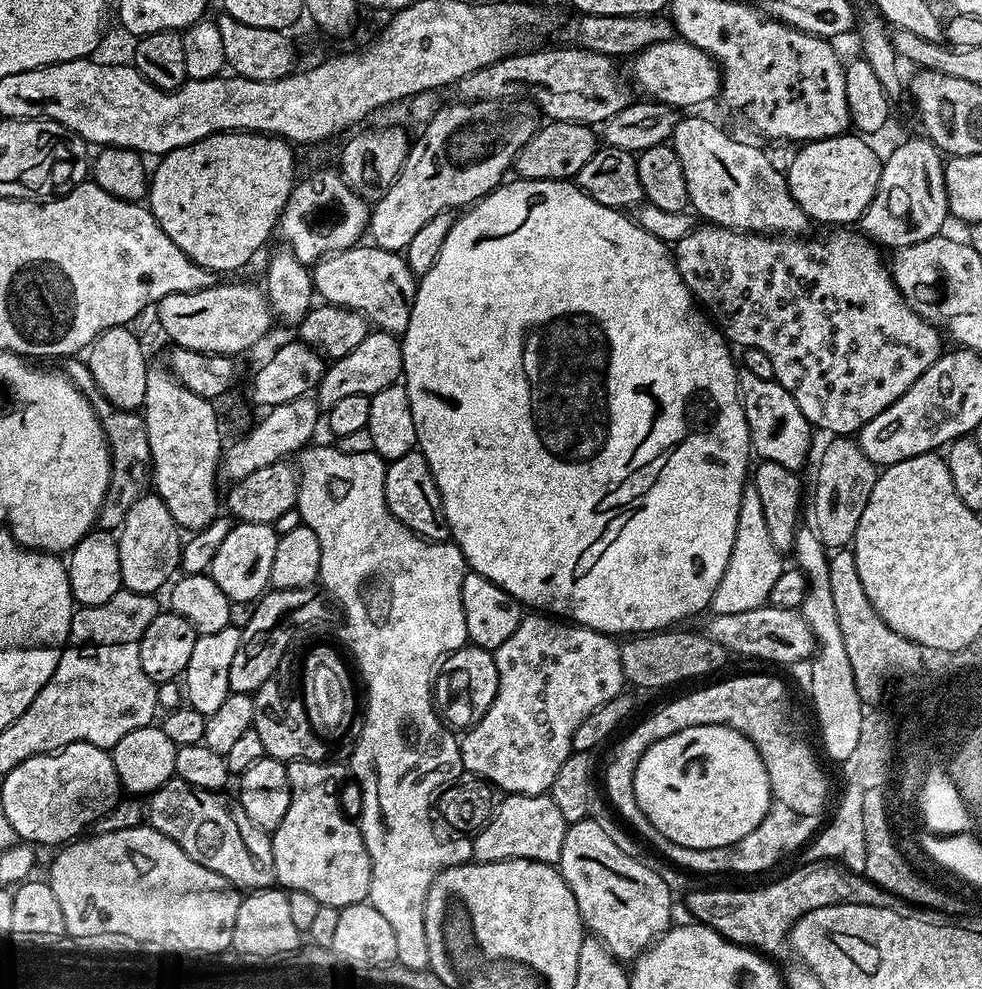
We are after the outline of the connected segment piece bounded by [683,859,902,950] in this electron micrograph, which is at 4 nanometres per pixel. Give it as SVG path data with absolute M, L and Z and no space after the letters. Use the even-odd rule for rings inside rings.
M834 859L816 860L812 863L804 862L800 866L801 868L786 873L781 880L776 880L773 884L764 884L761 888L700 888L697 892L690 893L689 896L685 895L683 902L689 908L695 923L713 928L722 938L731 943L755 950L776 948L783 940L785 943L792 927L796 925L796 920L815 908L831 904L857 904L858 906L895 909L901 907L902 901L894 894L882 890L877 884L870 882L867 876L859 872L852 872Z

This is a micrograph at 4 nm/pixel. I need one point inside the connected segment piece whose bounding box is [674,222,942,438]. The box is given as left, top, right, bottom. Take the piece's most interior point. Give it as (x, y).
(845, 344)

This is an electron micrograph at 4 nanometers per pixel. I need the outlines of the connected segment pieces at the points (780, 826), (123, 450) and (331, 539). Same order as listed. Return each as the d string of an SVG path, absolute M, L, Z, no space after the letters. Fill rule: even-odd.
M779 802L770 806L767 815L745 838L730 846L707 847L706 850L694 850L693 847L678 846L670 842L665 836L659 835L656 830L646 832L642 836L645 841L653 843L670 861L684 866L688 870L700 874L758 874L774 867L780 860L795 851L797 853L819 829L820 820L817 816L798 814L788 806Z
M79 355L69 356L63 361L64 375L71 376L76 389L92 403L94 414L102 426L105 438L108 439L108 453L112 459L112 473L106 490L106 498L102 502L102 510L96 519L103 531L115 533L124 525L126 514L130 514L130 506L139 496L145 495L150 484L152 459L150 458L150 437L146 434L146 422L139 411L131 408L119 408L98 390L98 382L94 382L94 374L90 374L87 363Z
M317 443L315 446L309 446L299 453L298 459L300 459L300 464L298 463L298 475L300 478L300 485L298 486L298 498L296 499L295 511L300 513L301 521L306 525L310 526L310 530L314 530L314 534L318 534L318 546L322 546L322 562L320 563L320 578L319 583L322 585L323 591L327 592L329 597L335 598L336 596L340 599L340 604L344 607L344 620L348 625L344 628L344 633L342 633L342 639L345 644L348 645L349 650L352 652L352 657L358 662L360 667L360 674L364 681L364 686L366 689L366 707L364 710L364 725L360 727L360 734L356 737L354 743L351 745L350 751L352 751L352 768L350 764L350 772L356 775L356 780L360 783L360 792L362 794L362 814L358 817L358 823L360 826L360 832L363 834L363 842L367 848L367 852L370 854L371 860L371 886L369 890L369 903L371 903L380 914L385 915L386 922L393 927L396 931L396 937L398 938L398 954L396 955L397 961L404 967L409 967L410 970L422 971L428 968L428 951L426 950L426 930L425 930L425 900L431 895L433 884L435 883L436 876L443 869L448 868L451 865L460 865L467 864L472 860L473 856L473 839L467 835L460 834L455 838L456 840L448 840L446 842L439 840L434 832L432 826L432 816L434 820L434 799L437 793L439 793L445 786L461 779L462 773L464 772L464 763L460 757L460 741L458 739L457 733L453 731L449 725L445 724L440 718L439 712L436 710L434 703L434 673L438 668L438 661L445 654L449 652L457 652L458 649L465 647L469 643L468 631L466 630L466 614L462 610L462 582L464 581L464 573L466 571L466 565L464 563L464 555L460 552L460 547L451 542L437 542L434 540L425 540L423 536L419 536L417 532L412 532L409 528L402 523L398 518L394 518L394 514L388 508L388 503L384 497L384 470L386 467L385 461L381 460L375 452L370 451L368 453L344 453L342 450L335 446L329 446ZM415 780L425 780L424 785L415 785Z

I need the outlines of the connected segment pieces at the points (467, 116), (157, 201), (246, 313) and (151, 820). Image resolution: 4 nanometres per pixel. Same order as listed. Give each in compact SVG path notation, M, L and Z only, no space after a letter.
M513 98L503 102L469 100L455 103L445 103L434 118L423 125L419 133L421 136L417 140L415 137L414 143L408 149L408 157L398 178L388 187L387 192L375 201L367 226L370 236L372 232L371 243L375 247L403 253L410 238L414 238L414 234L418 234L418 230L422 230L422 226L426 226L430 218L434 218L434 214L471 206L500 187L516 161L518 150L522 150L522 146L530 142L530 138L542 123L536 105L524 98Z
M250 132L221 134L202 138L198 143L182 146L178 152L167 152L154 168L154 183L148 189L147 207L156 213L166 234L204 267L217 274L232 272L252 260L252 255L277 231L280 215L297 183L296 156L293 145L278 136Z
M218 282L206 290L166 294L154 305L160 328L178 348L199 352L241 354L252 348L274 325L272 305L263 287L252 284L224 284Z
M179 778L167 780L158 791L147 797L147 823L151 828L174 841L186 855L194 858L194 862L206 866L206 870L214 870L238 890L250 893L257 892L260 888L271 888L276 884L271 835L254 822L250 822L250 814L242 810L239 799L235 795L227 796L226 793L227 791L224 790L218 792L202 790L198 786L190 786L190 782Z

